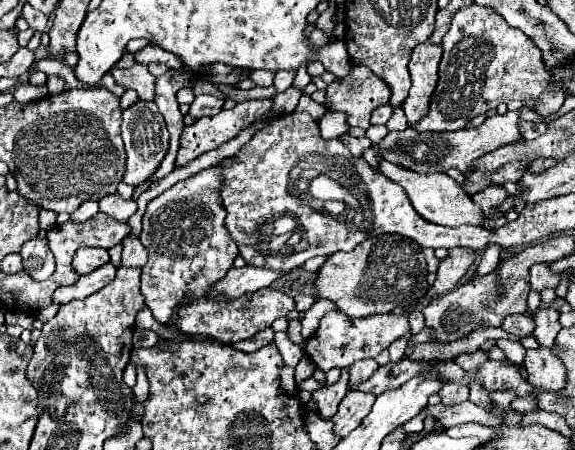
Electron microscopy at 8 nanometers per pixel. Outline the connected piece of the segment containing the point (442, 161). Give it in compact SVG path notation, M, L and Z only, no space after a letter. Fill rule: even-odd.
M508 112L504 116L496 114L496 116L488 118L482 126L472 128L472 130L464 128L464 130L456 130L456 132L418 132L414 128L406 128L404 132L388 132L378 144L372 144L368 150L364 150L362 158L372 168L378 168L378 158L382 158L382 160L398 164L402 168L420 172L420 174L446 172L448 168L458 168L460 172L466 172L476 158L488 154L504 144L516 142L520 138L518 120L520 120L518 112Z

